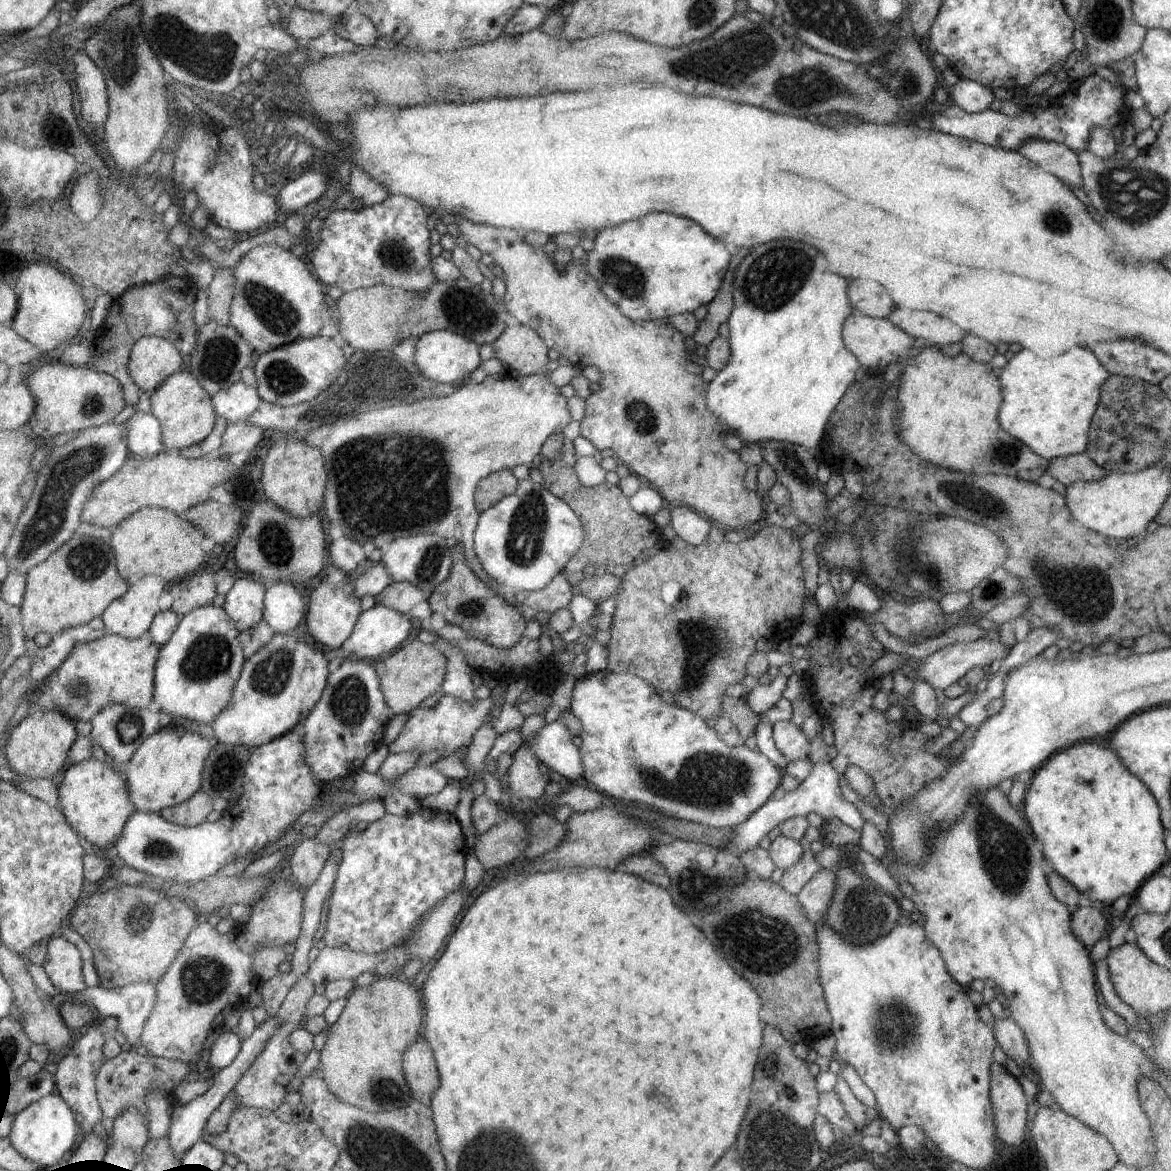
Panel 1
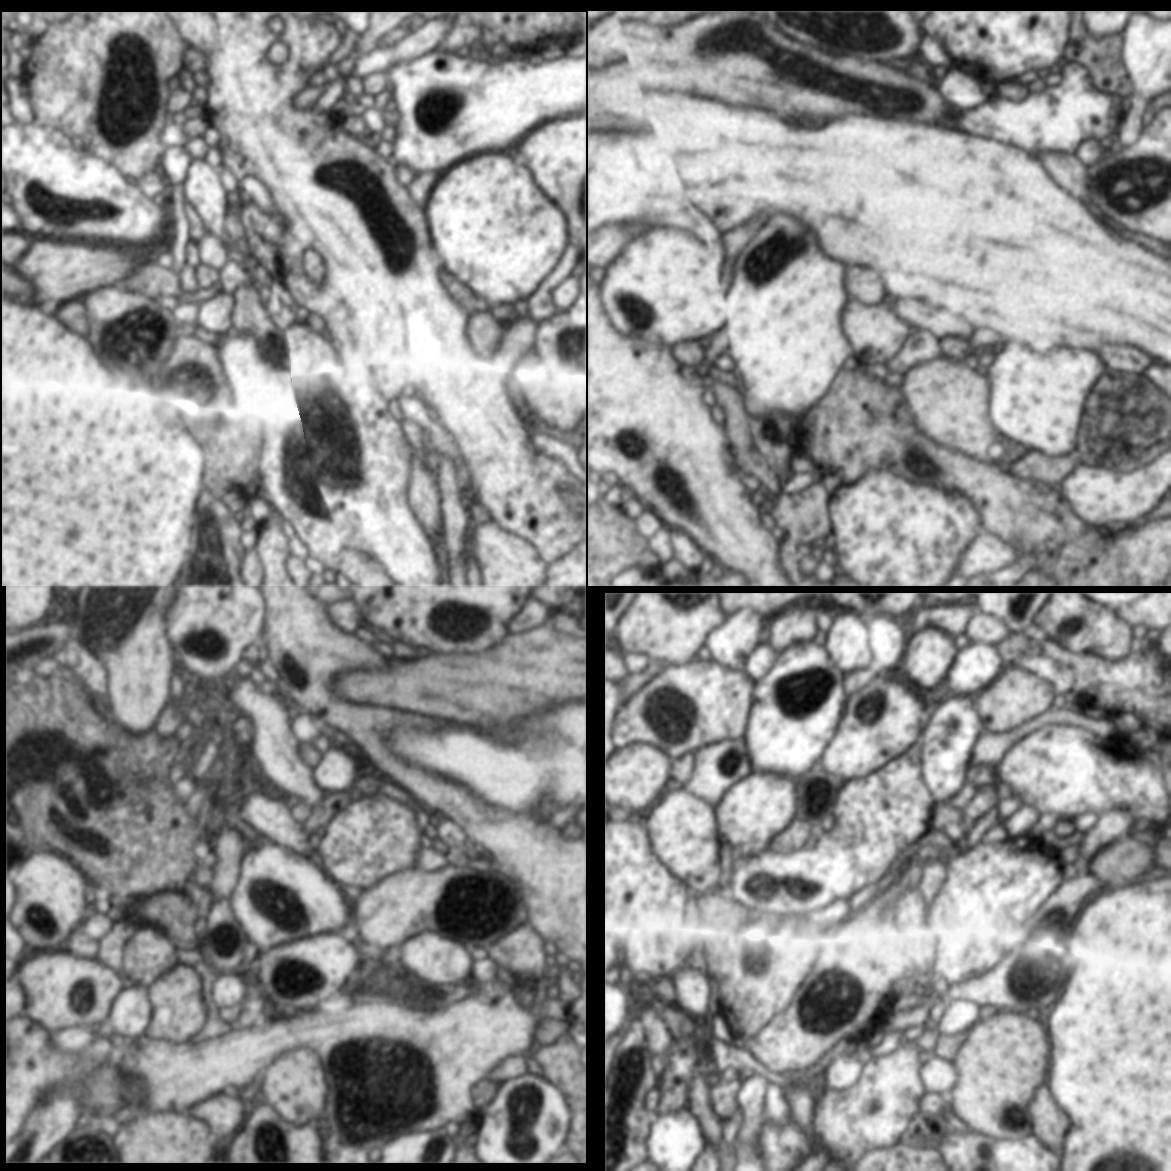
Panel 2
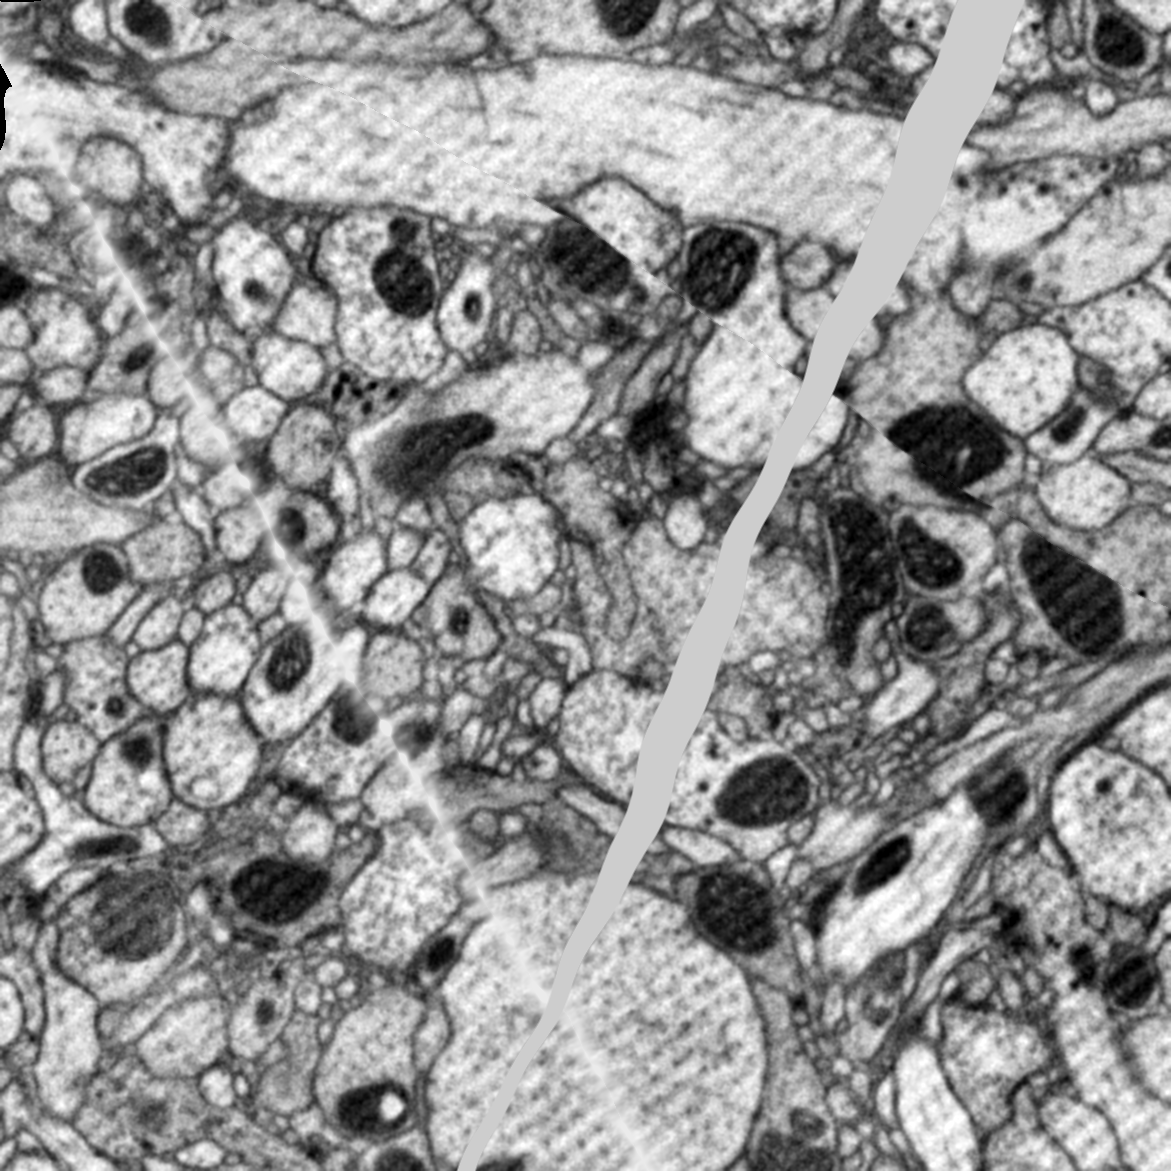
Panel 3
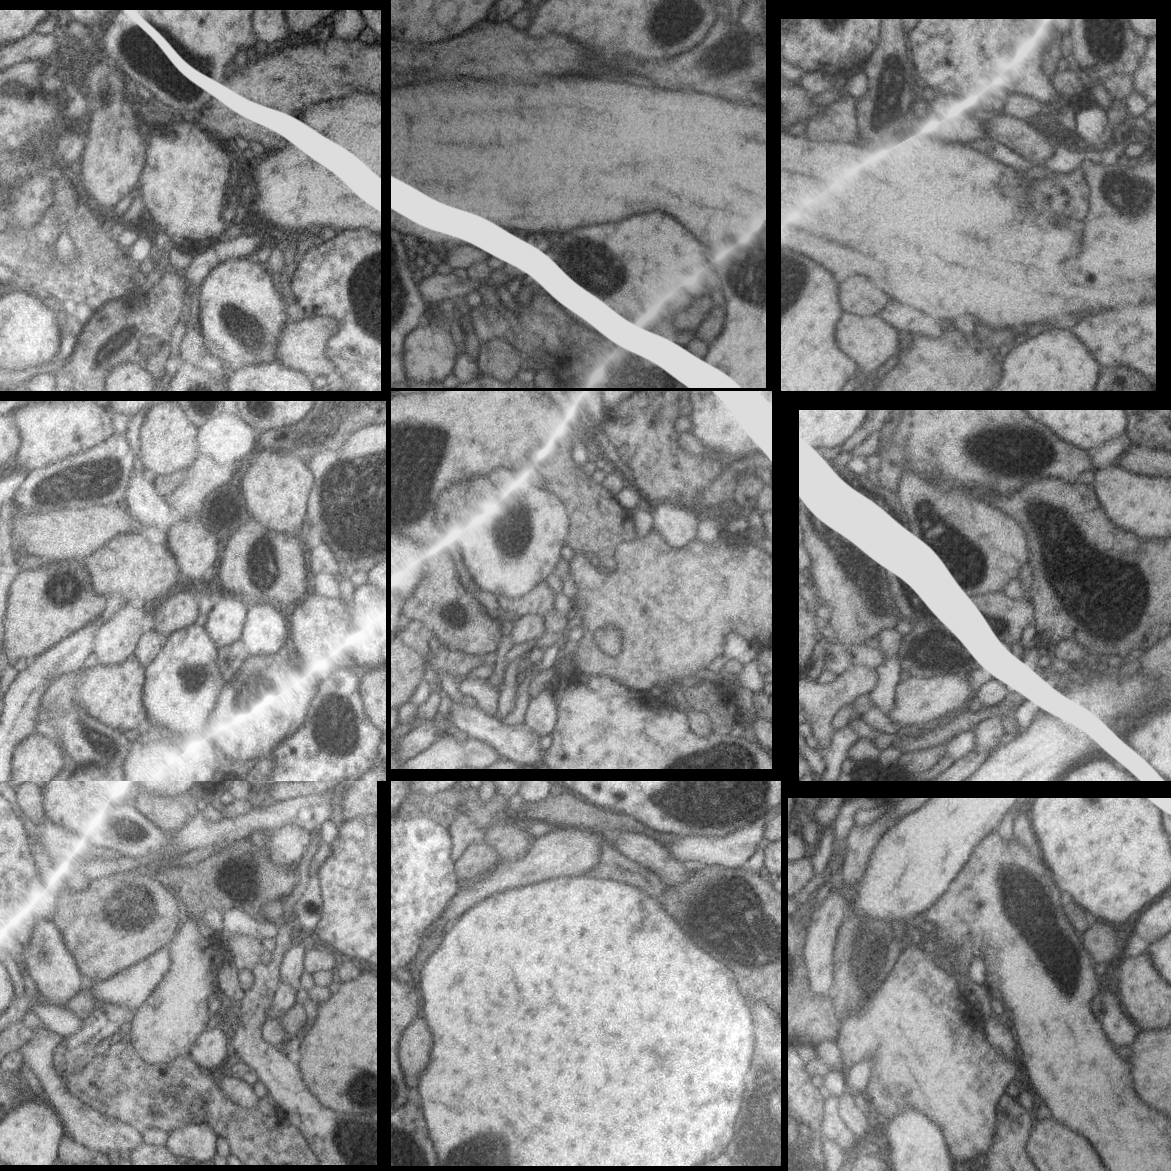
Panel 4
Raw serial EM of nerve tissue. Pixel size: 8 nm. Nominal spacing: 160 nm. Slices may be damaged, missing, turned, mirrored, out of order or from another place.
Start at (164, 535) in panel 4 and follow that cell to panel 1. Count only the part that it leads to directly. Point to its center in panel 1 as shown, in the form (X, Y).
(145, 433)

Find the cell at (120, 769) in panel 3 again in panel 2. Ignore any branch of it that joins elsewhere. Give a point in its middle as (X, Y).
(685, 831)

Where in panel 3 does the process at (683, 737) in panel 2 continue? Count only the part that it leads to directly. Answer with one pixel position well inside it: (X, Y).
(160, 678)

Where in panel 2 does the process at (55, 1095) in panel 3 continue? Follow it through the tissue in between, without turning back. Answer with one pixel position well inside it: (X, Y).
(693, 987)

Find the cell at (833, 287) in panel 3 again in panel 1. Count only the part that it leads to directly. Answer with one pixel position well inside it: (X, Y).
(936, 330)

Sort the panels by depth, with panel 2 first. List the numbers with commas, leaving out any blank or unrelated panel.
2, 1, 4, 3

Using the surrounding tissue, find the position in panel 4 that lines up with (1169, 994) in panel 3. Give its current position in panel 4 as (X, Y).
(1145, 1007)

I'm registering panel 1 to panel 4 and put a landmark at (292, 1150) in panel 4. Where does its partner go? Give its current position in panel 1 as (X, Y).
(305, 1155)

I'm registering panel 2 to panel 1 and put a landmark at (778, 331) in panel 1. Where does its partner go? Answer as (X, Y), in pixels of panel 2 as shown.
(763, 322)

